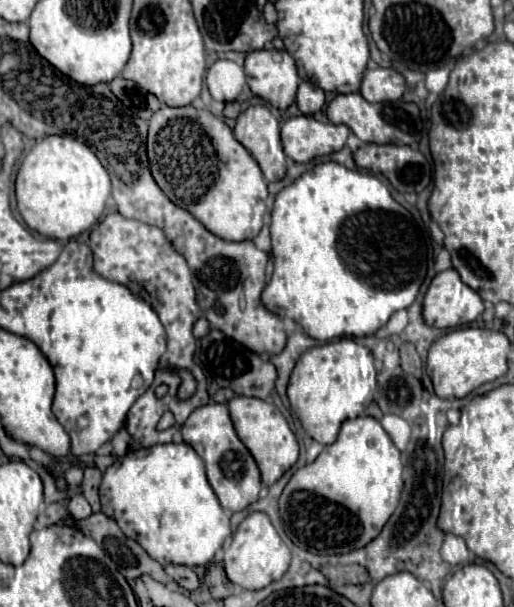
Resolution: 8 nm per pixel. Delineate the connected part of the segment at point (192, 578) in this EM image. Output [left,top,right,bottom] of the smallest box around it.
[165,565,199,591]

